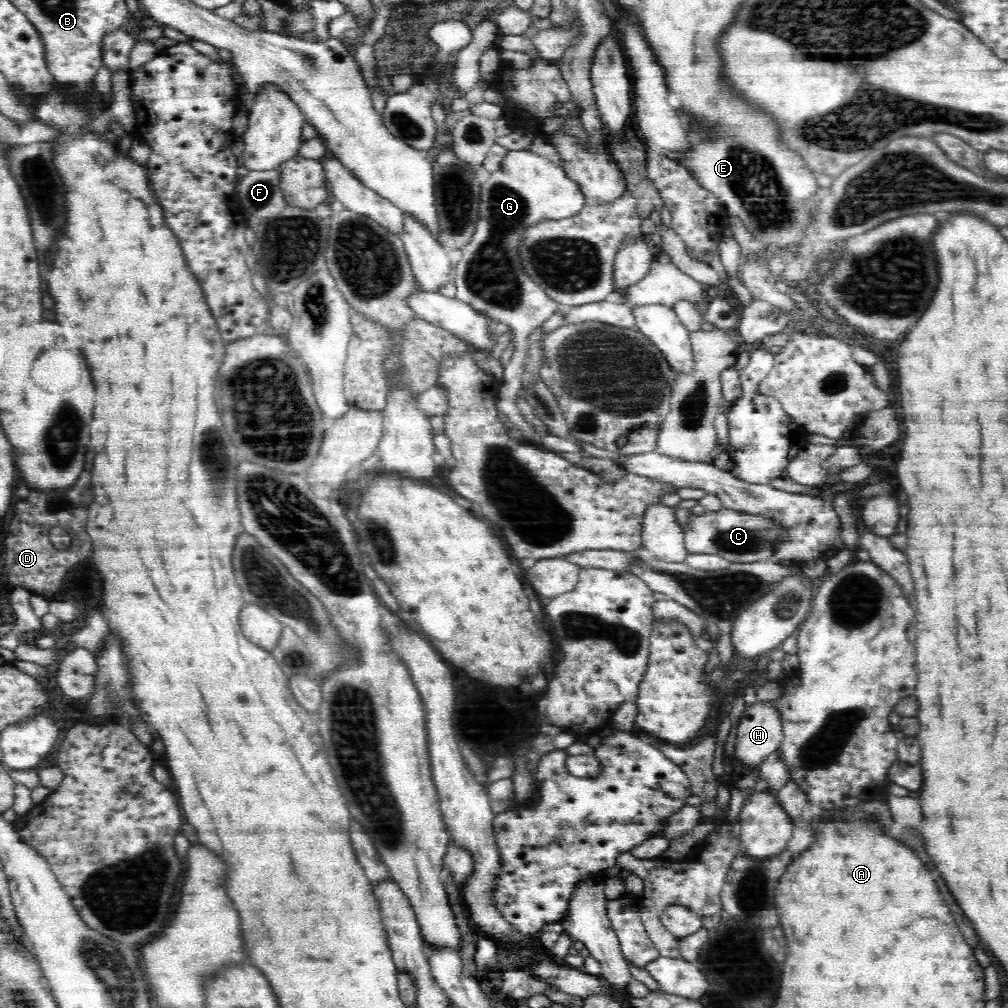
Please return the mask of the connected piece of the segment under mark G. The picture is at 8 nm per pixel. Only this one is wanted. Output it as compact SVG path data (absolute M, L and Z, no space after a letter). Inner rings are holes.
M510 150L499 170L494 171L488 182L480 186L476 232L473 232L470 242L460 248L461 258L453 266L456 299L515 332L515 350L509 363L503 366L502 379L505 381L498 391L497 409L507 416L508 422L521 428L521 438L537 446L542 444L544 431L525 422L516 400L522 388L520 380L530 348L528 336L536 326L541 326L563 307L549 298L544 289L523 270L519 254L521 234L537 222L573 217L585 204L581 187L568 177L562 166L556 166L548 158L528 150Z

